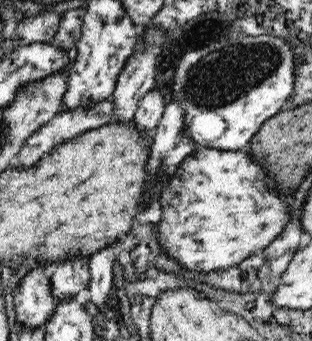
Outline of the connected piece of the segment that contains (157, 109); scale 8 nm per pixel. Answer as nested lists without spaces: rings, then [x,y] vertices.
[[[153,87],[138,101],[138,106],[132,122],[142,133],[153,133],[160,124],[163,110],[166,106],[165,97],[158,88]]]

